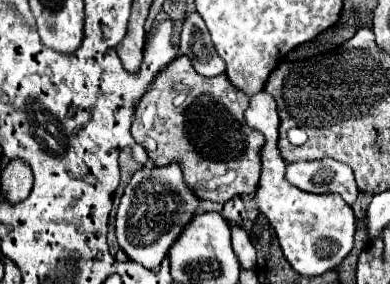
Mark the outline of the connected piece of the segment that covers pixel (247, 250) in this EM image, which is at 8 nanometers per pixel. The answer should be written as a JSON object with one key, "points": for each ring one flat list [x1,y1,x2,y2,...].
{"points":[[231,224,231,236,233,236,233,250,235,250,241,266,253,268,255,266,255,246,251,242,251,236,237,224]]}

